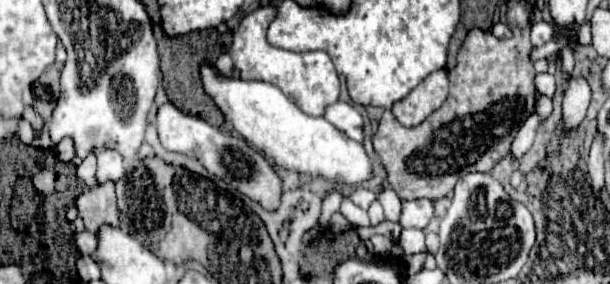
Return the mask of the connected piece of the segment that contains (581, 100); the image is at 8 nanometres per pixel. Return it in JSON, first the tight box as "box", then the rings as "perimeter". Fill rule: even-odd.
{"box":[562,79,590,129],"perimeter":[[[570,79],[568,87],[564,91],[564,103],[562,103],[562,121],[566,129],[572,129],[580,125],[580,121],[586,117],[586,109],[590,105],[590,87],[586,79]]]}

